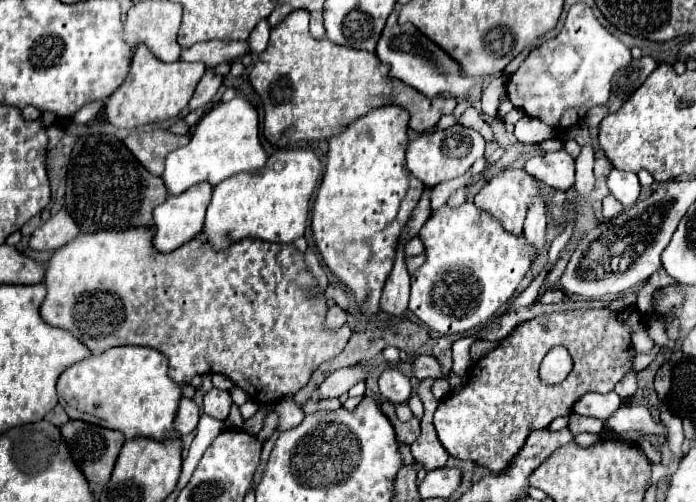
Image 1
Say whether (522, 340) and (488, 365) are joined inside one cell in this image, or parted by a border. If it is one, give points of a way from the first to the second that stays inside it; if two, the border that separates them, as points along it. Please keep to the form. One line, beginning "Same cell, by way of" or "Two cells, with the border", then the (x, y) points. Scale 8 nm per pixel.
Same cell, by way of (515, 362)

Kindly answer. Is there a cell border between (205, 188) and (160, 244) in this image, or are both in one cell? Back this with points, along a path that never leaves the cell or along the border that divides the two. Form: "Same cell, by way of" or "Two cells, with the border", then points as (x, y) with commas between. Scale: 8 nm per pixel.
Same cell, by way of (185, 209), (168, 243)

